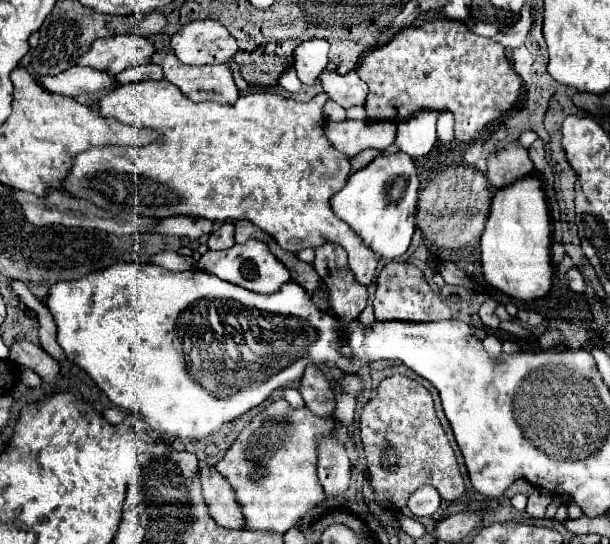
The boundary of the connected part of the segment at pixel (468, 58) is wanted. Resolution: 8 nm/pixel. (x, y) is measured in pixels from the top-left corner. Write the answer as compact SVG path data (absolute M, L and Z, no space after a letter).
M437 20L427 22L419 28L410 26L398 33L389 43L367 52L359 66L359 78L369 86L367 94L367 114L373 120L389 120L399 122L409 118L417 110L449 110L457 122L457 140L469 142L481 138L481 132L489 130L501 116L519 102L521 96L521 78L511 68L511 62L505 56L505 48L485 36L471 32L459 20Z

